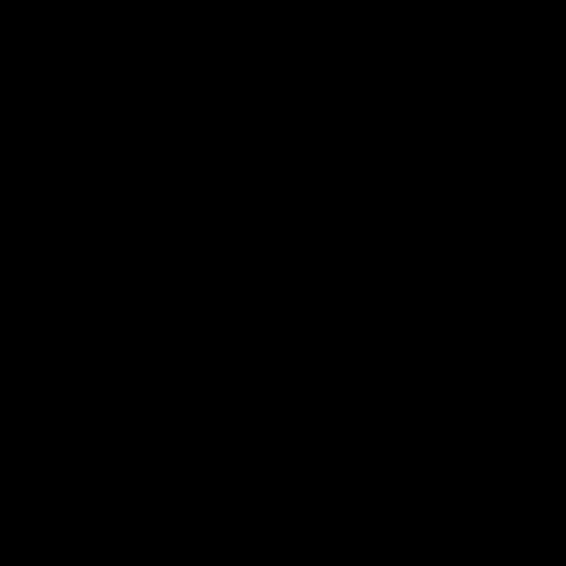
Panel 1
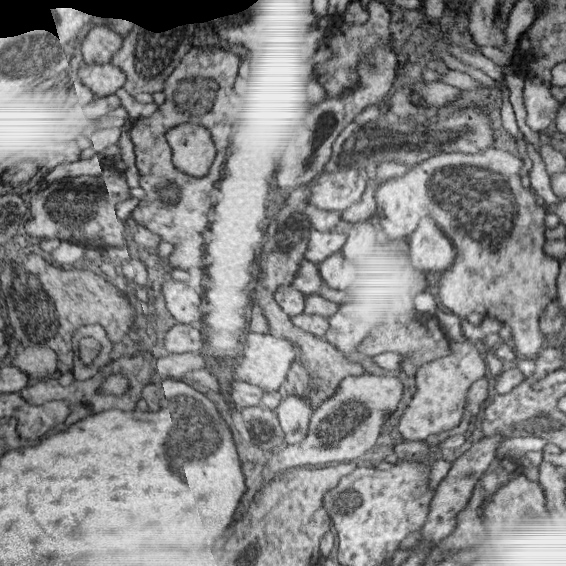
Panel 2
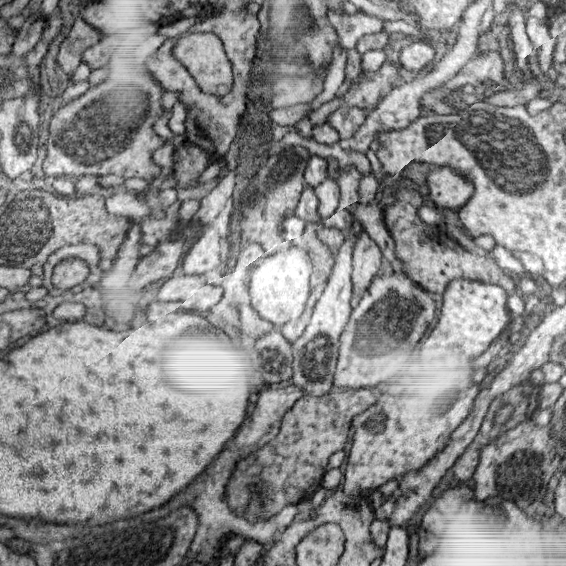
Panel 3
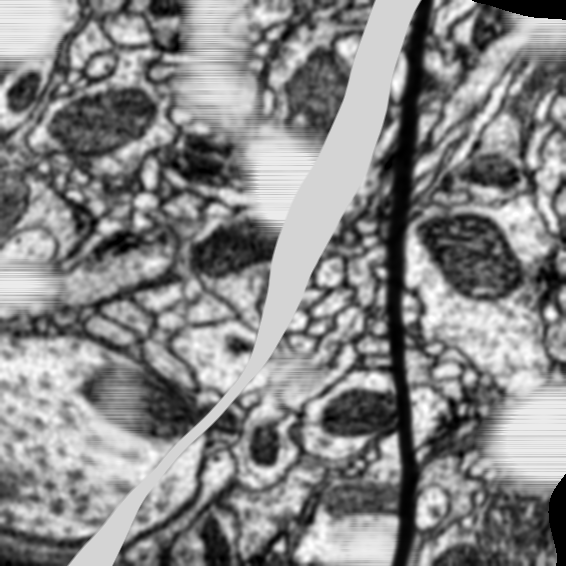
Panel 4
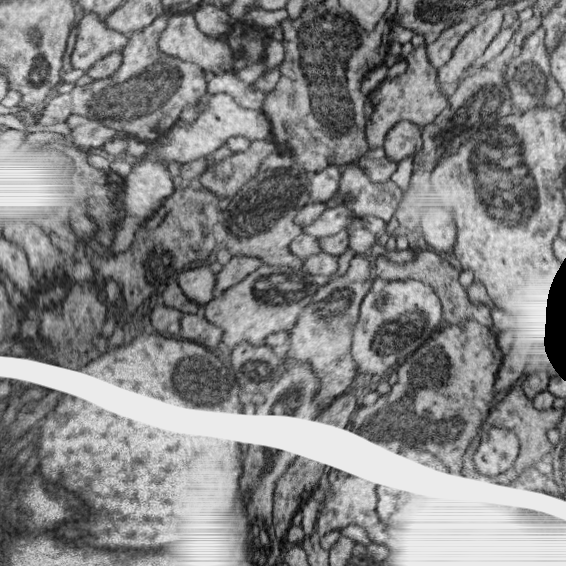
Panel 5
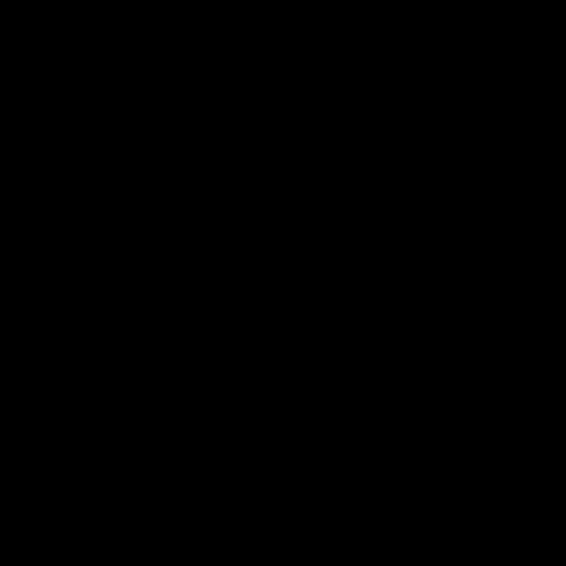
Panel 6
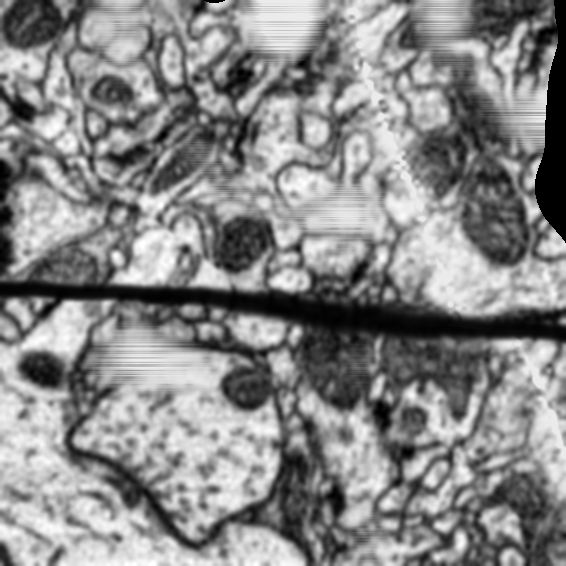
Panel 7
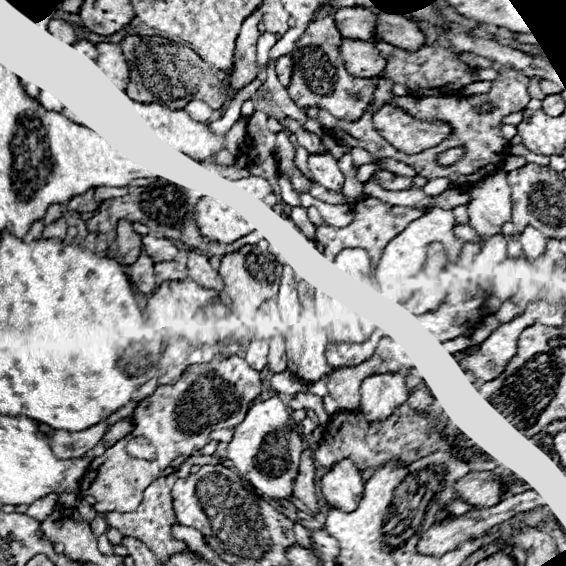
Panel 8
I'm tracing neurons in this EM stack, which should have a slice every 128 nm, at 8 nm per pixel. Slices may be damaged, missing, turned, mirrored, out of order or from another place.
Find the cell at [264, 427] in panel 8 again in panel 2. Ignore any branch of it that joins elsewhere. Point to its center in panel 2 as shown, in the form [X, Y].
[346, 426]

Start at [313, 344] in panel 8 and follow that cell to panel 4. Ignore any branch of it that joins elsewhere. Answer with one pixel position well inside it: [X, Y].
[361, 268]

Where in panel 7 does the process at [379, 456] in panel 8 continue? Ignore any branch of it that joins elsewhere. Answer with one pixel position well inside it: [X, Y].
[440, 165]

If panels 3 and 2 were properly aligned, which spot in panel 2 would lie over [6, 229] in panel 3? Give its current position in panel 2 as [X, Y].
[12, 302]

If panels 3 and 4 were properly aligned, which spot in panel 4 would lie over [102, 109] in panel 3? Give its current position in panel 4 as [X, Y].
[96, 109]

